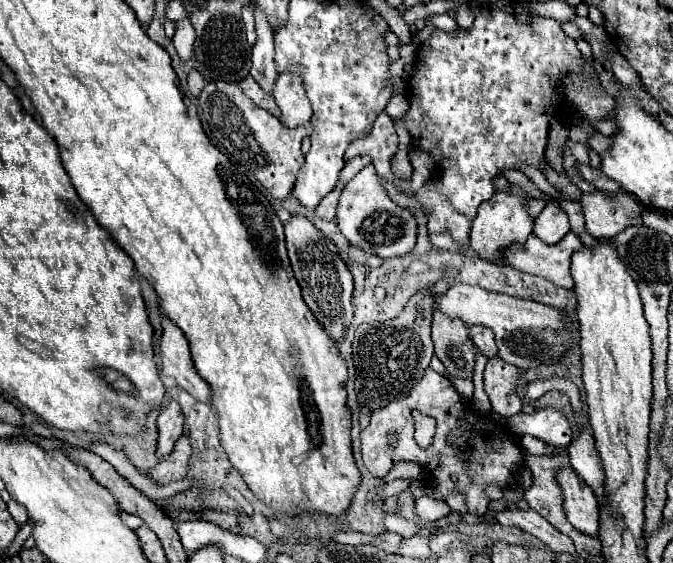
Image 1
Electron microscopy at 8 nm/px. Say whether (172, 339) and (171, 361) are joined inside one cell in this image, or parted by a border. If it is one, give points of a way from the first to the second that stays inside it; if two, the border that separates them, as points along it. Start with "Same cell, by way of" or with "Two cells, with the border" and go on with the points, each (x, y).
Same cell, by way of (171, 350)

